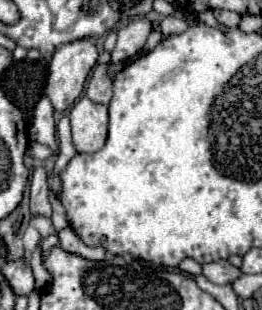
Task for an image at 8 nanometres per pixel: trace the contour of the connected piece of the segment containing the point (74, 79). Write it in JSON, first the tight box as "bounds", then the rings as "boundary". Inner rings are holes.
{"bounds":[45,40,97,112],"boundary":[[[77,40],[57,48],[49,64],[49,78],[45,86],[45,92],[57,112],[73,108],[95,64],[97,48],[93,40]]]}

